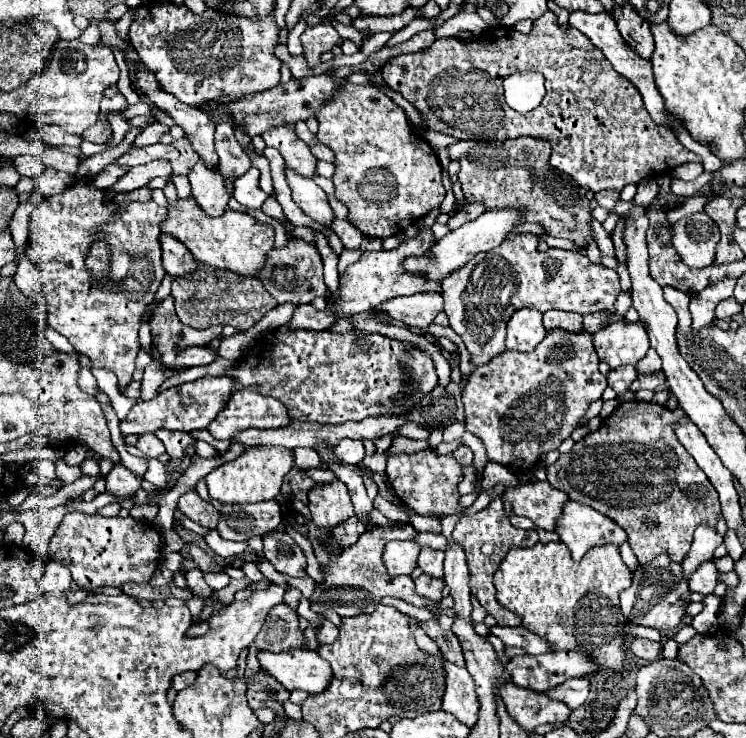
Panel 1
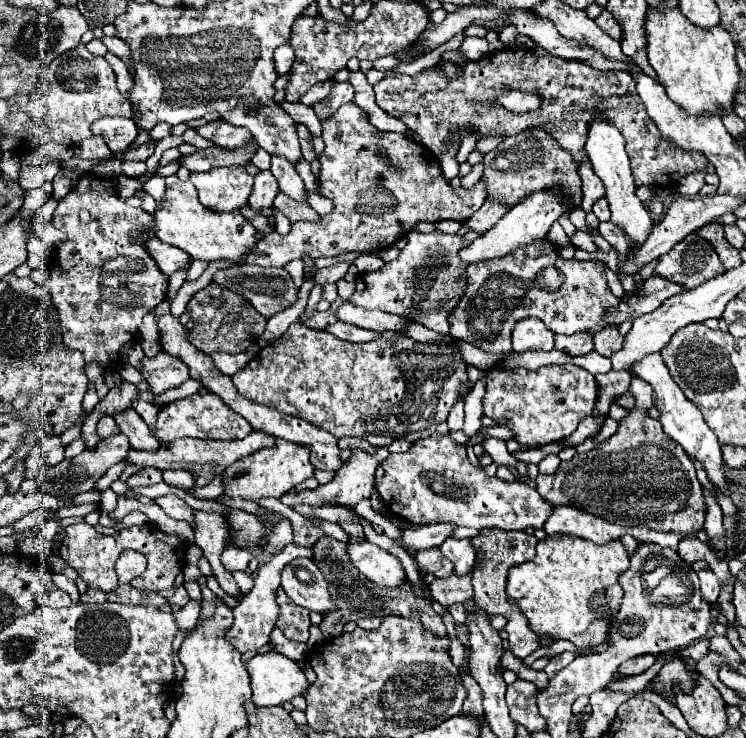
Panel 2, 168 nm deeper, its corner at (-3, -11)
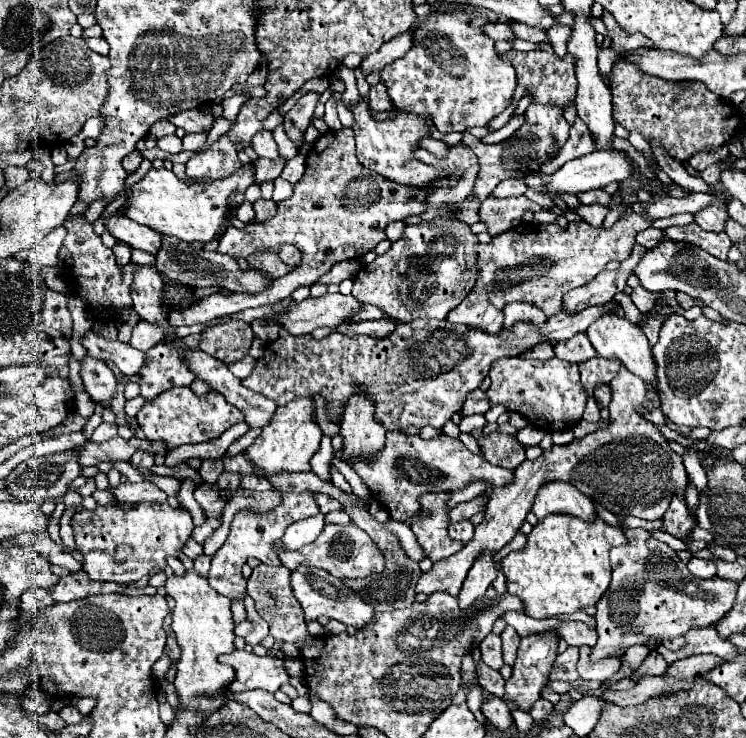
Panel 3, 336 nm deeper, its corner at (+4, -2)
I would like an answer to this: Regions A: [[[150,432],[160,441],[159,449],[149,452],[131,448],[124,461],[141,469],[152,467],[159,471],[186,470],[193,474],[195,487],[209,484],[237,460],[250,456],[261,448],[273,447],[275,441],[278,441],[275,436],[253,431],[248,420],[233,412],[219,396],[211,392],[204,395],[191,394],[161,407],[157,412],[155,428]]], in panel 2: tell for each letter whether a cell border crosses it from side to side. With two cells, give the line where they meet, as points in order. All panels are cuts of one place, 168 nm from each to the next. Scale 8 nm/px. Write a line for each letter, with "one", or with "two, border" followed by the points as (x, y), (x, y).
A: two, border (252, 431), (240, 439), (202, 439), (185, 436), (161, 444)

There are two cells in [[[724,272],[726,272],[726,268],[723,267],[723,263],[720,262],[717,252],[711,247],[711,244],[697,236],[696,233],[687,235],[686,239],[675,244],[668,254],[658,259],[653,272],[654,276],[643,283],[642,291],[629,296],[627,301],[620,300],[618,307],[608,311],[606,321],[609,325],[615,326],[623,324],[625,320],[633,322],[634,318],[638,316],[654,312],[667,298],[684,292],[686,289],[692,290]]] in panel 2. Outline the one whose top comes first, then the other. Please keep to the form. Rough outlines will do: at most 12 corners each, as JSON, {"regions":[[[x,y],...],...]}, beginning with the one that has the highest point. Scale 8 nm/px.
{"regions":[[[692,233],[658,259],[654,276],[692,290],[726,272]],[[651,276],[643,289],[620,300],[606,321],[625,320],[654,312],[667,298],[684,292],[679,284]]]}

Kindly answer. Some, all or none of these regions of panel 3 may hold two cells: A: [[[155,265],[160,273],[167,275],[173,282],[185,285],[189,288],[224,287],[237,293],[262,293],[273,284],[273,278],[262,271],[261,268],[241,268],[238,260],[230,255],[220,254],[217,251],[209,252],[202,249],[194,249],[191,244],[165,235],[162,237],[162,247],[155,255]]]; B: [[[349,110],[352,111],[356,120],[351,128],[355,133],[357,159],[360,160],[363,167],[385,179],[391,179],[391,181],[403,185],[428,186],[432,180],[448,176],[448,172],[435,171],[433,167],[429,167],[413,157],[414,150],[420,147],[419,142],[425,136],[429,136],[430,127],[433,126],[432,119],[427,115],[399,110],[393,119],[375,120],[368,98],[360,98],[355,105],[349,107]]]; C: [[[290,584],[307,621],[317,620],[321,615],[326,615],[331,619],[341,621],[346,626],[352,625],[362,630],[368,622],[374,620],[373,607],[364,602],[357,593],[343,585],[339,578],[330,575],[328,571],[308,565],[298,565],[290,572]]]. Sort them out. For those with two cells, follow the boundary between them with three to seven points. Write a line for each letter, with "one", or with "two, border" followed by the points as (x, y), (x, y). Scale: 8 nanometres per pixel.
A: one
B: one
C: one

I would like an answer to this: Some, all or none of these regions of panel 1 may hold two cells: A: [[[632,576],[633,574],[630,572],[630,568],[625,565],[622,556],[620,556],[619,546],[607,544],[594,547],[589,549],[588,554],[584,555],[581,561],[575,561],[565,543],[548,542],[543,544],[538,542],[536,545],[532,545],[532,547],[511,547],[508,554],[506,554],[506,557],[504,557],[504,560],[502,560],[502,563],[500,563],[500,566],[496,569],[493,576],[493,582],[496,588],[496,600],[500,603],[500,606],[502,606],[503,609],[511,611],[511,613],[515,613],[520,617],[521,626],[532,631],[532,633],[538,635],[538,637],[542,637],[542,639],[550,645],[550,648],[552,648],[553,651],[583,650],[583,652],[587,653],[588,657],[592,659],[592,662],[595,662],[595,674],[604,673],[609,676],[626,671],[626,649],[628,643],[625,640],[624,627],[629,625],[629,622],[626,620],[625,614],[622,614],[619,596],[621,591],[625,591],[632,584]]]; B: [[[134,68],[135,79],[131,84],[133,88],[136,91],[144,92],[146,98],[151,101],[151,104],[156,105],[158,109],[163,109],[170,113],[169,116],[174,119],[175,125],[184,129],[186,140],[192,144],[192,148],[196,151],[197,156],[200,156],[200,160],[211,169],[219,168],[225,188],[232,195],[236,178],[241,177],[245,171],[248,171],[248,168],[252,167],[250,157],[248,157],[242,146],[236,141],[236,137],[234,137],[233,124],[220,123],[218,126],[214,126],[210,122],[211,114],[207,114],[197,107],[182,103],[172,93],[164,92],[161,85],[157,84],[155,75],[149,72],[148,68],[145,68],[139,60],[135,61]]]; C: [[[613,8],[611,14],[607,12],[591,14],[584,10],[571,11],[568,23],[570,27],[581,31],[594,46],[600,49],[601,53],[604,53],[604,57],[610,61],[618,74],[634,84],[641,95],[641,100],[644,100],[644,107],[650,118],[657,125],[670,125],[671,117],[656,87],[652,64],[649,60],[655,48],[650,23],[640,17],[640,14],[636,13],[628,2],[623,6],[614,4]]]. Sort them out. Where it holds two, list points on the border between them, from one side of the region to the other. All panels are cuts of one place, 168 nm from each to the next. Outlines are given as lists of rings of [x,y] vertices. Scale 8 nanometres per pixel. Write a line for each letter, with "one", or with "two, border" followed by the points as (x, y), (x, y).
A: one
B: two, border (215, 126), (213, 143), (218, 157), (218, 166)
C: two, border (611, 13), (623, 40), (639, 56), (648, 60)

